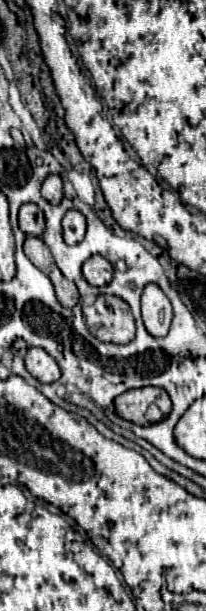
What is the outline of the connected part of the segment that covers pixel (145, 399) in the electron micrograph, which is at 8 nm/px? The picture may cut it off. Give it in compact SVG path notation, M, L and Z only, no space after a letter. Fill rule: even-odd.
M146 386L146 388L136 388L136 390L128 390L128 392L120 394L114 400L114 412L124 420L146 426L148 420L144 418L144 414L150 404L156 404L162 410L162 416L168 416L168 412L172 408L170 396L162 388Z

